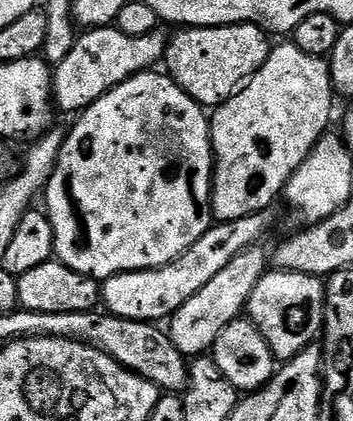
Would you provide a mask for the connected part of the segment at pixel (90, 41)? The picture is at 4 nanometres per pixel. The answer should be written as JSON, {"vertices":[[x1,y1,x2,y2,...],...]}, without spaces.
{"vertices":[[103,26,83,31,68,50,68,58,57,61,53,69,55,89,66,91,66,108,81,114,104,94,120,86,138,72,153,69,163,59,168,43,167,33,155,30,143,36,129,36,116,26]]}

